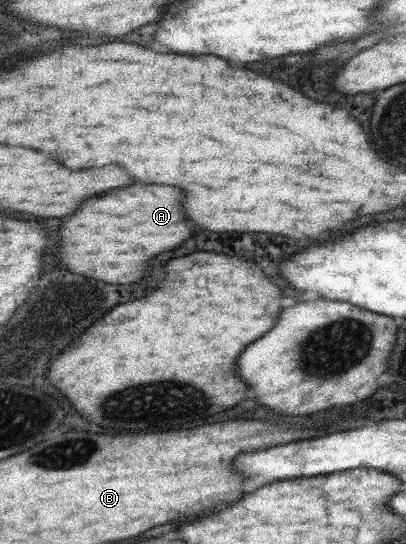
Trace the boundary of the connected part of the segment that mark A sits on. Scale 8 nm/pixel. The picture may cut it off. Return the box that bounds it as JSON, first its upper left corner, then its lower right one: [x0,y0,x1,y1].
[60,183,190,283]

